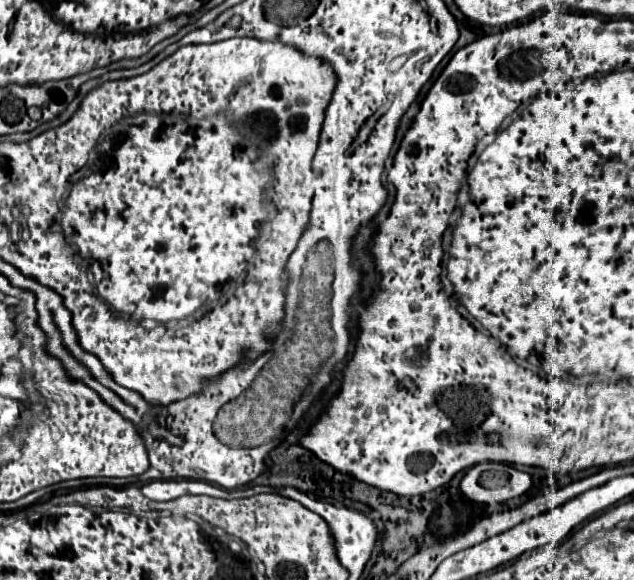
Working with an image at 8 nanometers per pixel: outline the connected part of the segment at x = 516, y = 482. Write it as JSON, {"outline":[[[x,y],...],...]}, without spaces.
{"outline":[[[482,462],[472,466],[462,478],[462,492],[474,502],[506,502],[524,494],[532,486],[528,472],[506,462]]]}

